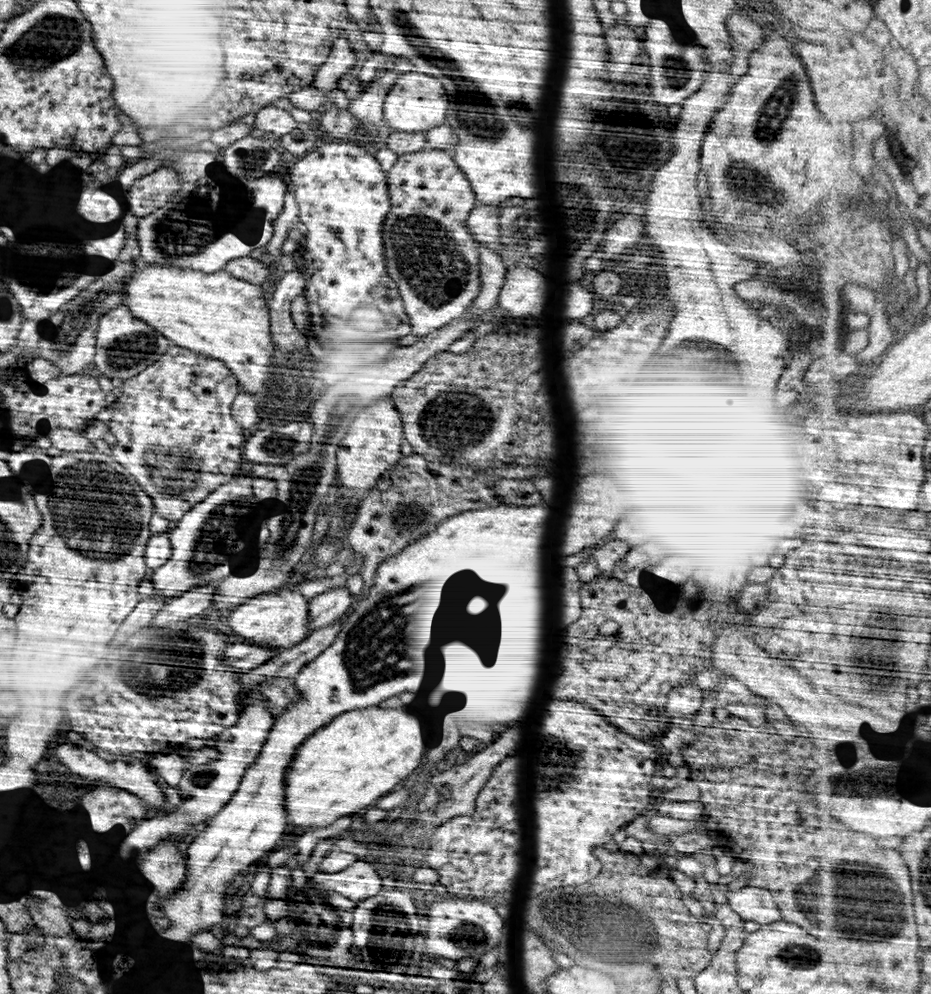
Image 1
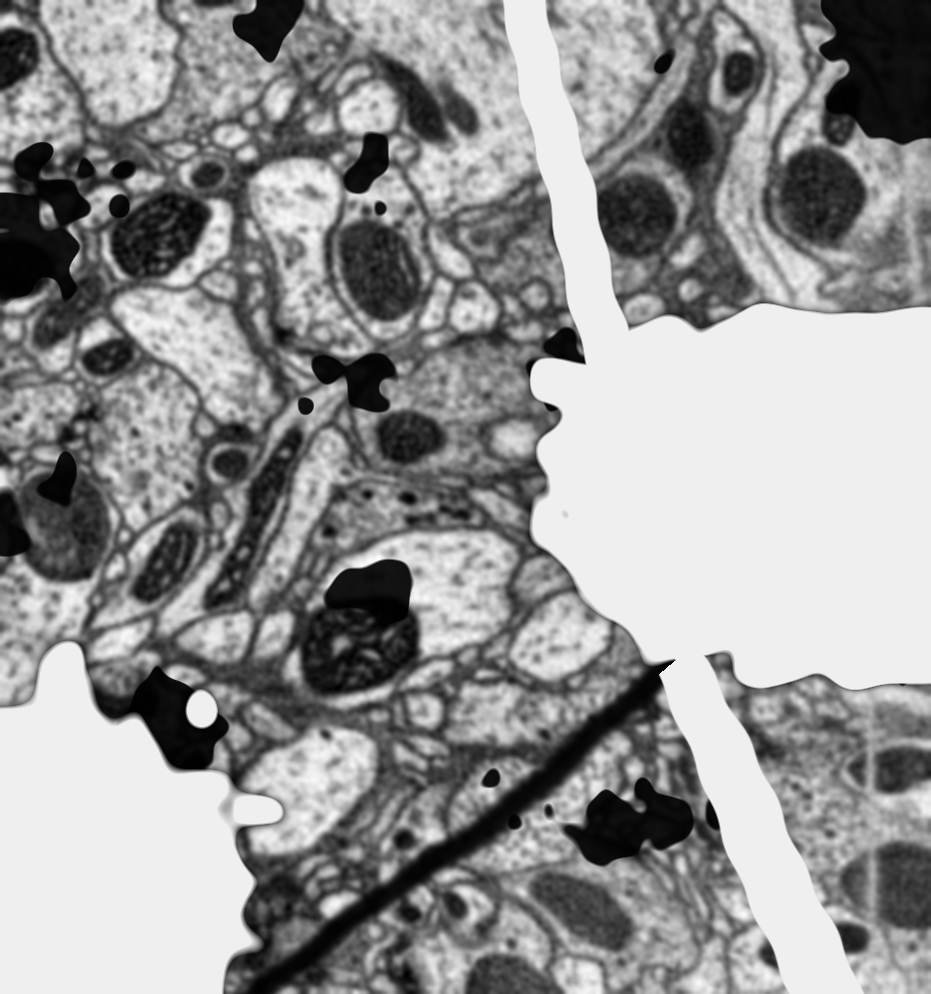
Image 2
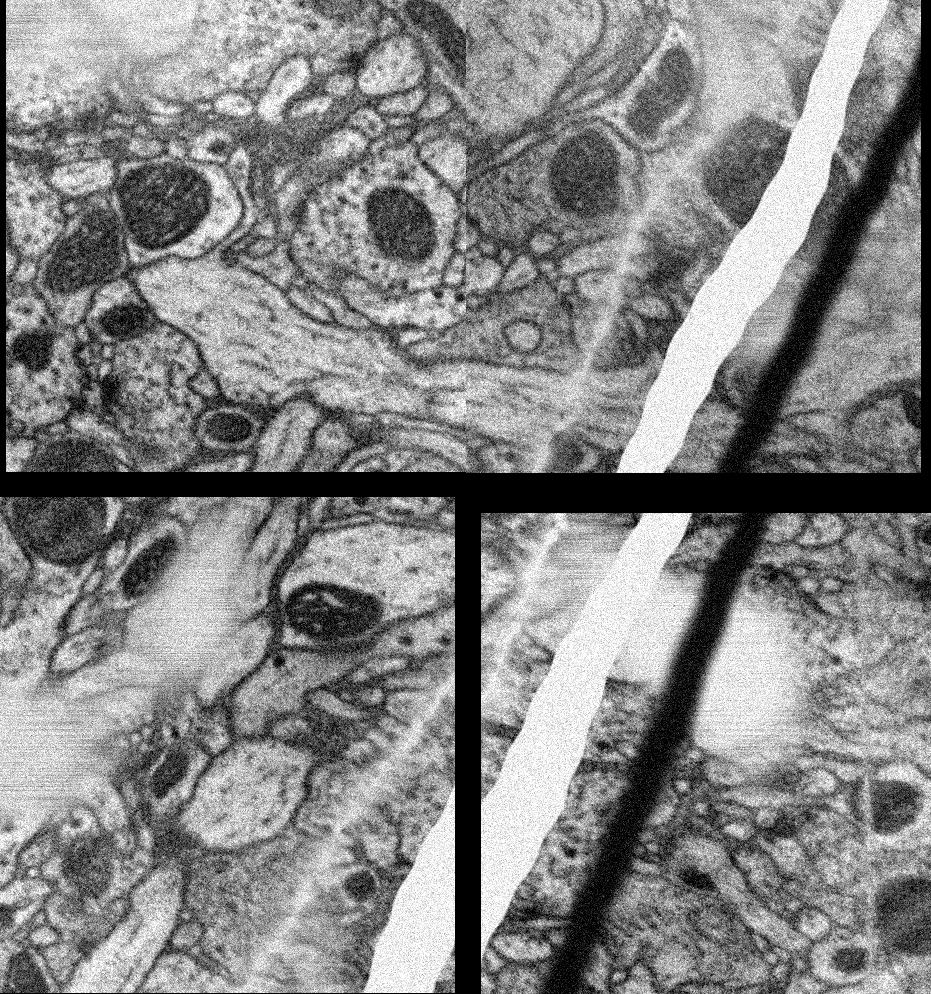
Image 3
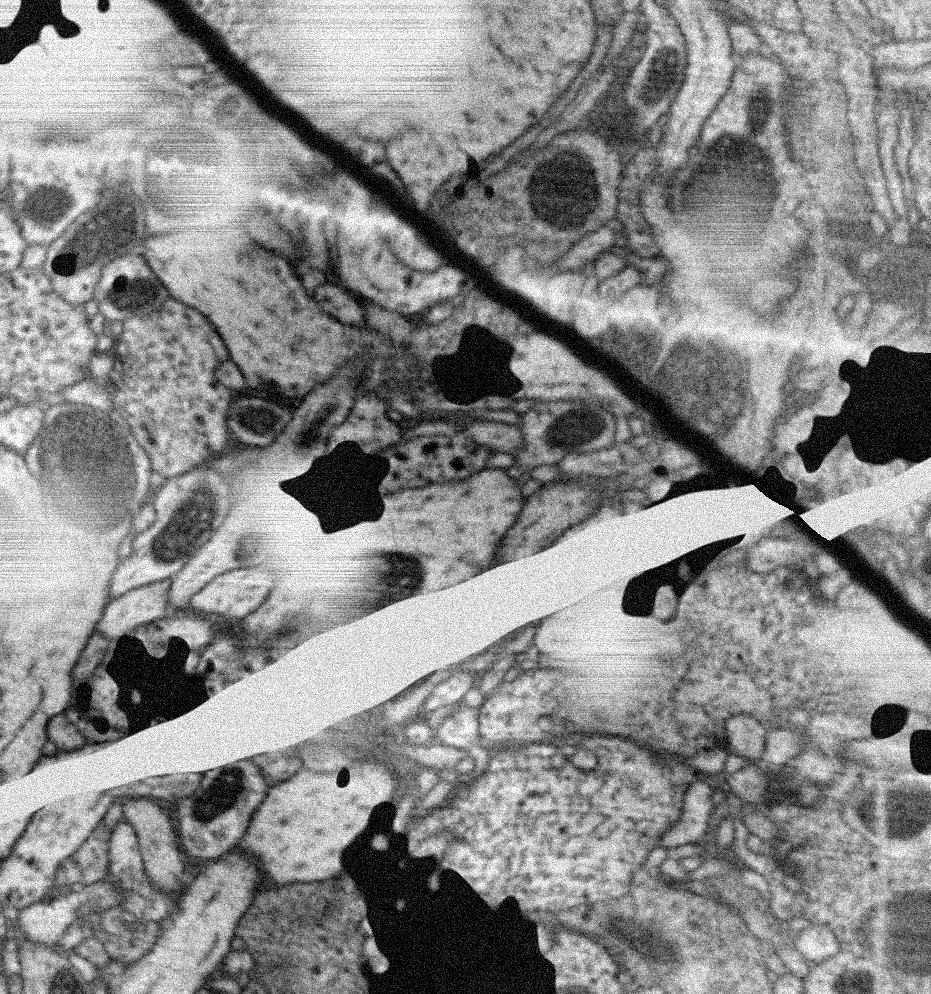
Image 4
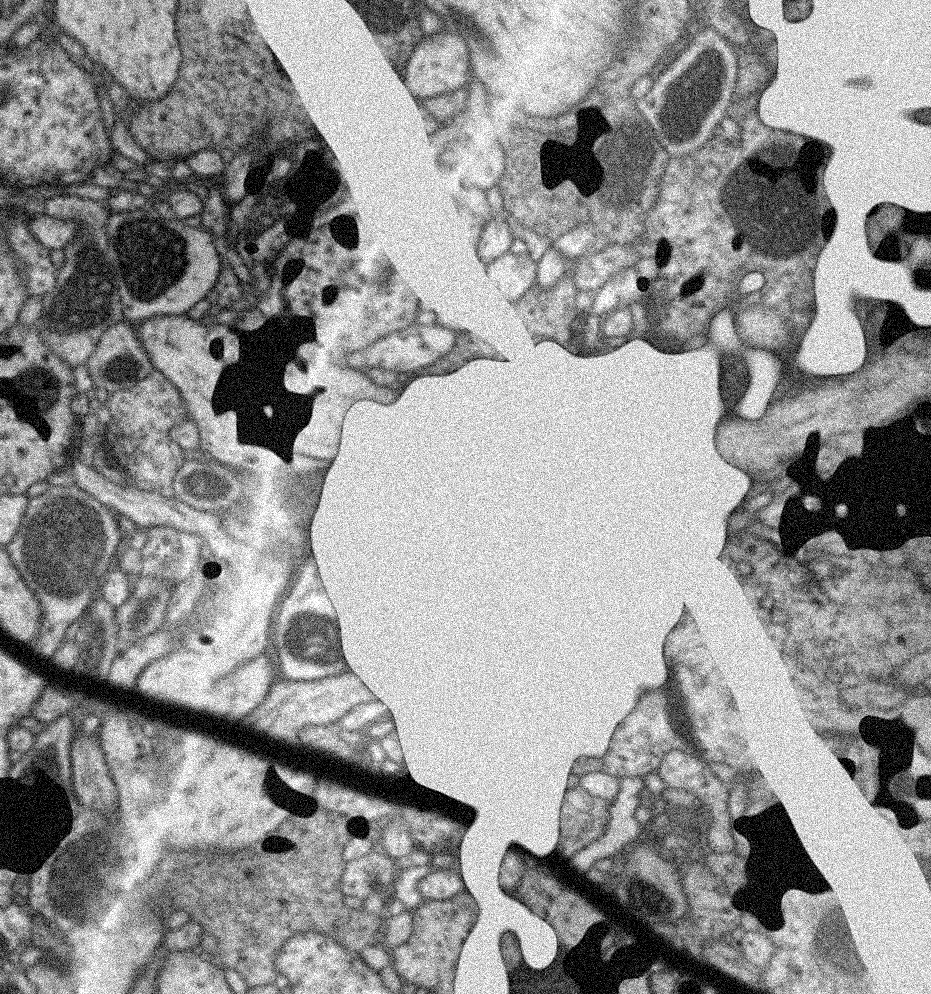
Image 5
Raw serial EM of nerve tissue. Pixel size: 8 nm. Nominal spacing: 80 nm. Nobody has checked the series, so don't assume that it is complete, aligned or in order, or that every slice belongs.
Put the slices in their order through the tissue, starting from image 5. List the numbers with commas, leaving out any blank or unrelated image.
5, 3, 4, 2, 1

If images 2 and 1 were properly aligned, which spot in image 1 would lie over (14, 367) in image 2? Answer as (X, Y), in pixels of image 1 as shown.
(38, 358)

